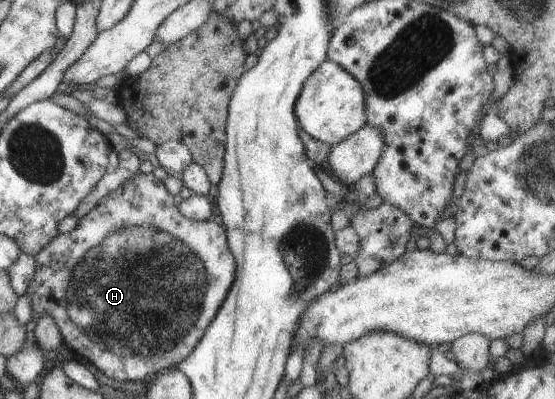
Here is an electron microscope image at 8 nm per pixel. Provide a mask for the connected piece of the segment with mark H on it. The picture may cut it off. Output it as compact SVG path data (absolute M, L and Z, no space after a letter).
M138 171L132 177L128 177L116 190L111 191L106 197L102 197L84 217L78 219L76 227L67 233L58 233L54 239L50 239L43 249L36 255L32 255L35 267L24 295L30 301L32 308L32 320L36 321L42 313L48 313L56 327L58 327L62 341L76 358L86 358L101 376L110 377L114 381L136 382L150 379L154 375L166 370L169 366L182 361L198 343L198 339L204 335L208 323L216 315L218 307L232 281L234 281L234 257L230 255L226 243L226 230L223 225L209 219L190 221L179 211L178 205L174 205L172 195L166 191L162 180L157 179L152 173Z

